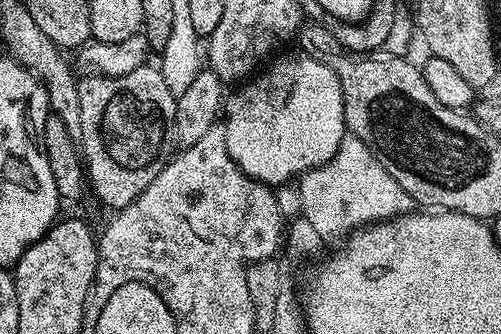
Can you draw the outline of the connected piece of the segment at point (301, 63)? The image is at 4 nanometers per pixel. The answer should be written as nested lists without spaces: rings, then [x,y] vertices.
[[[317,55],[280,56],[269,65],[271,68],[267,72],[259,71],[239,87],[243,87],[239,92],[231,96],[229,93],[224,104],[228,154],[243,174],[271,186],[291,183],[302,173],[327,164],[348,134],[344,122],[344,98],[336,74],[332,74]]]

